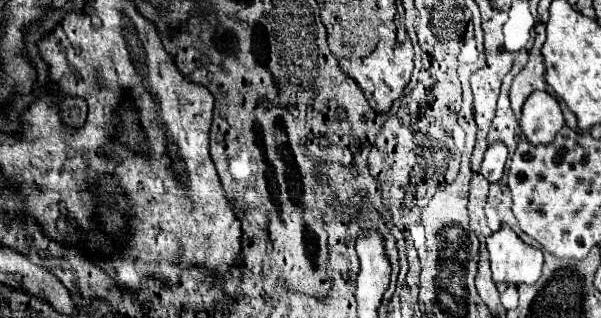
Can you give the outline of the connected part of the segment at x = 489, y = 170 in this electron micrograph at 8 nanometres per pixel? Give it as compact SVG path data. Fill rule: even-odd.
M494 143L486 149L484 153L484 161L482 161L482 175L490 181L490 183L498 183L504 171L504 163L508 157L508 149L504 143Z

